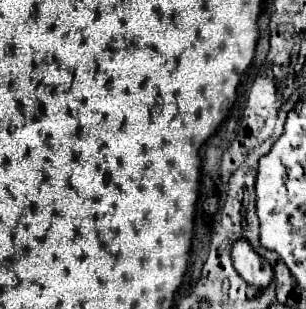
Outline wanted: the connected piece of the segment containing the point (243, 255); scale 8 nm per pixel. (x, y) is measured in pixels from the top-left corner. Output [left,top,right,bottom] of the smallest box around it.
[231,240,273,288]

